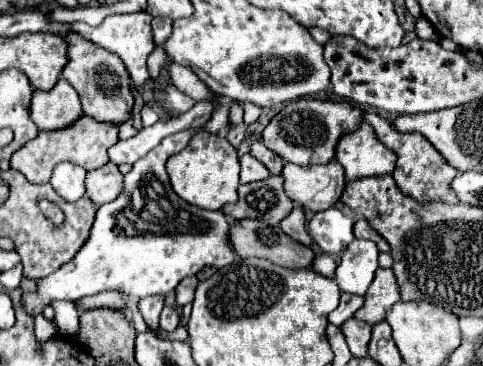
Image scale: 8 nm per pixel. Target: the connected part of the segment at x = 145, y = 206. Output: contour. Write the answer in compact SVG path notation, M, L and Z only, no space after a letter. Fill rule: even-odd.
M185 129L173 133L133 163L133 169L125 175L123 193L115 201L99 207L91 235L73 261L49 277L37 279L37 289L33 293L23 291L21 305L25 313L37 317L53 301L77 301L107 289L119 289L135 299L145 295L167 295L181 279L197 275L203 267L209 265L219 269L235 261L227 237L231 221L221 211L207 211L185 203L169 185L165 171L167 159L185 149L197 131L199 129Z

